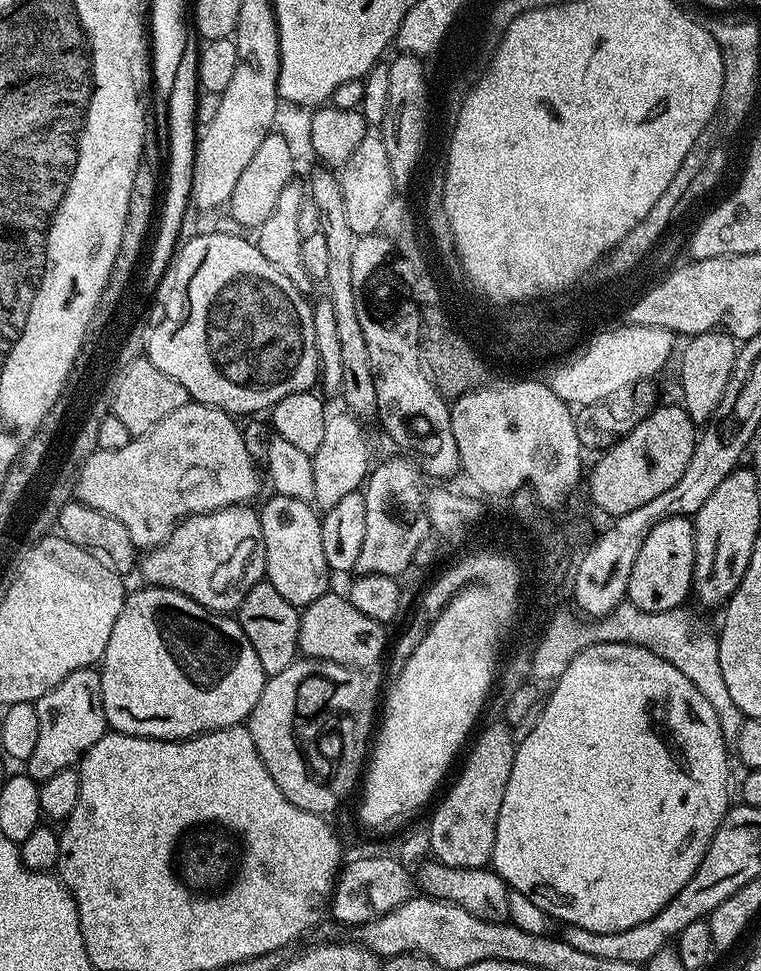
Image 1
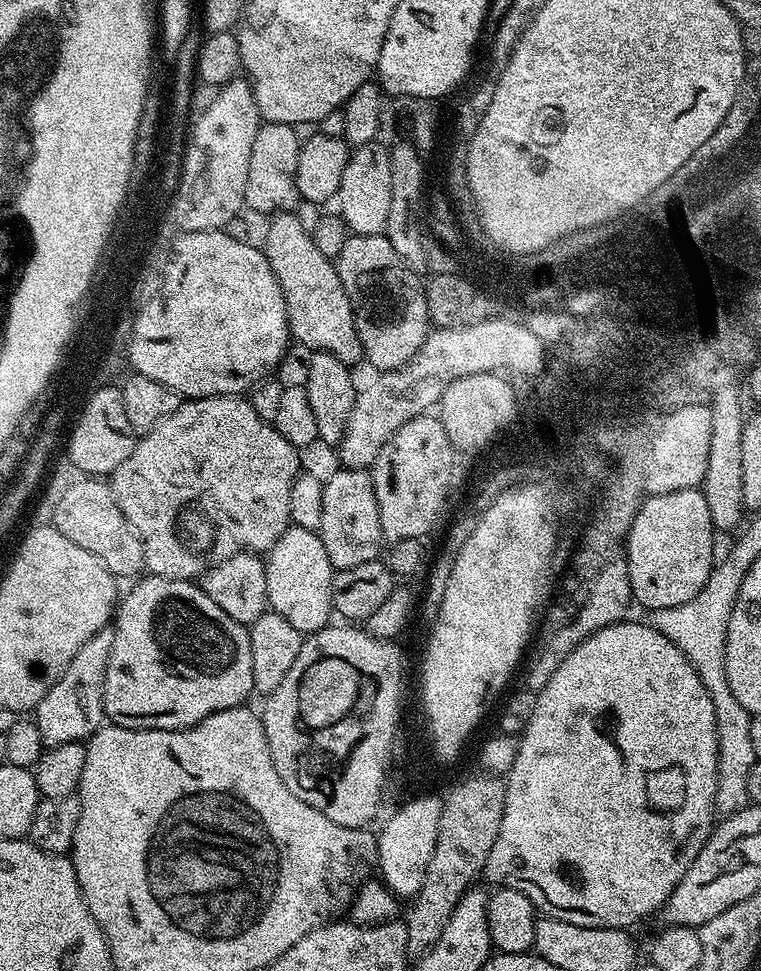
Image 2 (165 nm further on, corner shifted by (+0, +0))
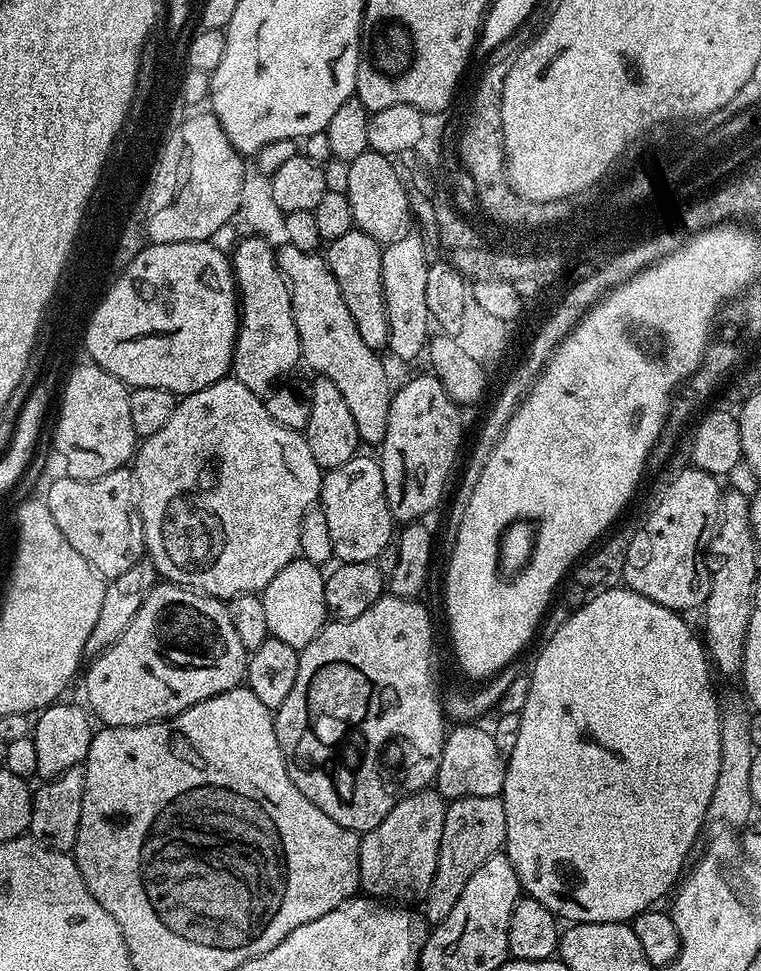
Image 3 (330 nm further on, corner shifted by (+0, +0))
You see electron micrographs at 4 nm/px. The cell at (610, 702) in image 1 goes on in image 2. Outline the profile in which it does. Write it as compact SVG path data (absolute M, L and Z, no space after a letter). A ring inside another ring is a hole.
M628 618L619 624L611 624L602 630L598 630L590 638L586 638L581 642L564 659L562 666L558 666L558 670L554 670L550 682L546 682L544 689L536 693L534 714L530 714L530 722L524 727L523 733L519 737L519 743L513 768L506 773L504 813L502 814L502 822L498 830L498 838L494 838L494 846L490 846L490 854L484 863L483 879L488 879L492 883L492 886L513 888L522 894L526 894L526 898L530 898L533 906L543 913L543 915L553 916L562 922L574 922L574 926L623 928L628 930L631 929L631 924L636 924L639 920L646 919L651 912L659 913L663 909L664 903L670 898L674 886L678 886L682 874L686 874L690 862L694 862L694 858L698 858L702 846L708 840L709 834L712 833L714 813L716 811L714 794L716 793L716 775L718 774L718 734L716 733L716 719L714 718L714 702L710 702L710 694L706 694L706 686L702 686L702 678L698 678L698 674L694 670L694 666L690 666L686 654L682 654L682 650L678 650L678 646L674 646L674 642L670 642L670 638L666 638L666 634L658 634L658 630L651 628L647 622L635 624L632 618Z

